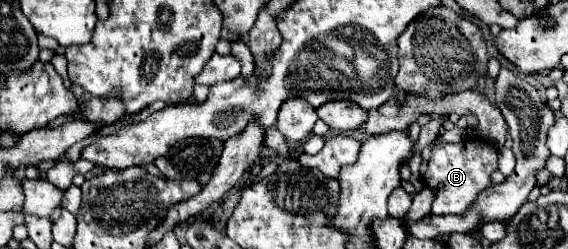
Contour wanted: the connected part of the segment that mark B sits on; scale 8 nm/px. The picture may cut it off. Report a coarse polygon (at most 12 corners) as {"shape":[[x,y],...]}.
{"shape":[[440,144],[424,182],[432,214],[462,214],[492,186],[496,148]]}

